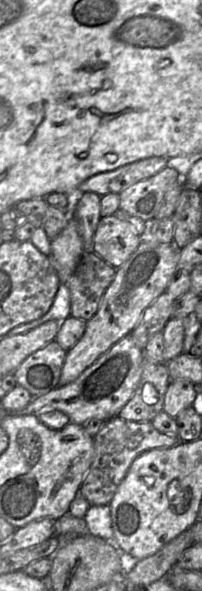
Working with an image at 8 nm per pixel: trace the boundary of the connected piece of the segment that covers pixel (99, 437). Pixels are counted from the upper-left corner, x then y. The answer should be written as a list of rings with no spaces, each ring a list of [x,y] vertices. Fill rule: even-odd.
[[[118,416],[104,421],[99,432],[93,438],[93,461],[81,484],[79,493],[91,506],[109,505],[130,466],[138,456],[151,449],[173,447],[178,442],[181,442],[178,437],[159,432],[151,422],[135,422],[121,419]]]

